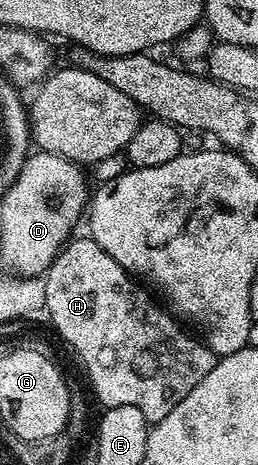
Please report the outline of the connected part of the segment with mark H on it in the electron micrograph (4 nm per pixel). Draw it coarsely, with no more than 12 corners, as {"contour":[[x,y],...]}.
{"contour":[[90,236],[44,276],[46,316],[100,406],[149,423],[217,358]]}

